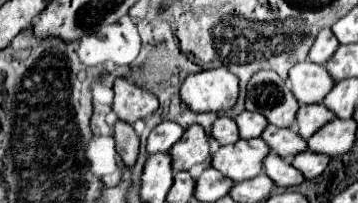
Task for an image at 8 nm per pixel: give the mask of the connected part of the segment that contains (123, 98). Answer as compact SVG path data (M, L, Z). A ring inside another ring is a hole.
M117 77L113 89L115 89L113 111L125 123L135 123L137 119L149 117L159 107L157 97L151 91L131 83L125 77Z

